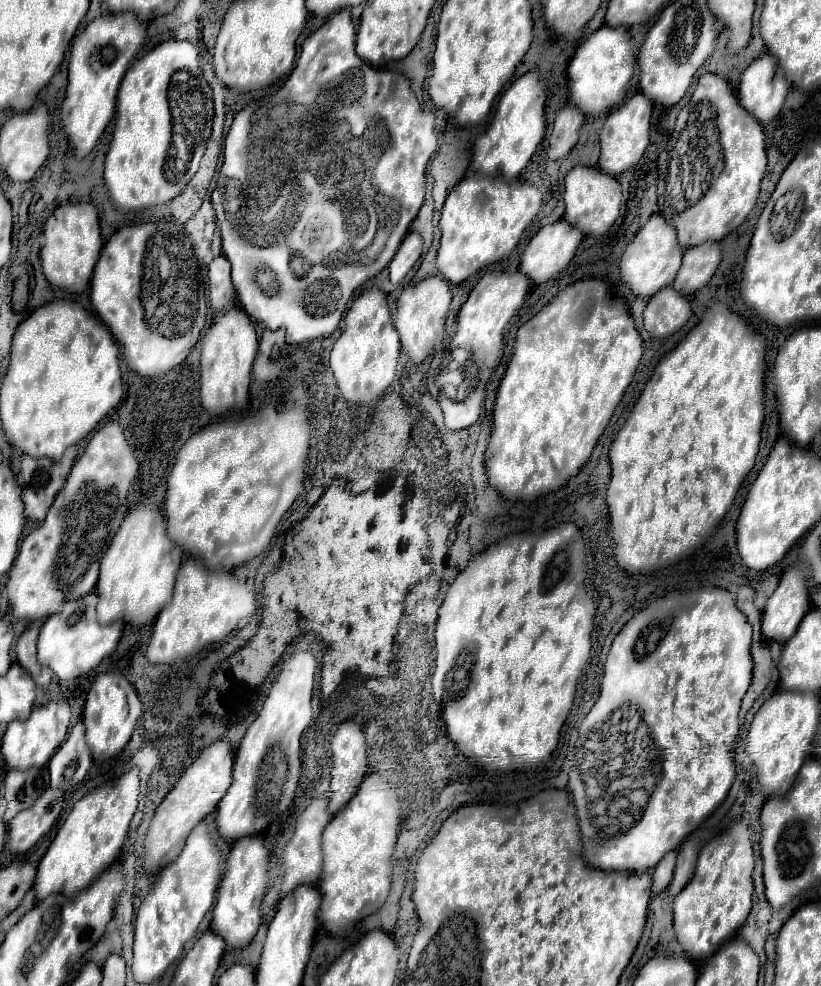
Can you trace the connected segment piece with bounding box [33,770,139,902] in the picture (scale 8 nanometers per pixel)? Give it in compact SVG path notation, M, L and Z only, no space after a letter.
M129 770L121 778L91 790L79 802L75 802L71 814L39 862L33 886L37 902L43 902L51 894L75 896L77 890L87 888L93 878L99 878L119 858L129 822L137 808L137 796L139 770Z

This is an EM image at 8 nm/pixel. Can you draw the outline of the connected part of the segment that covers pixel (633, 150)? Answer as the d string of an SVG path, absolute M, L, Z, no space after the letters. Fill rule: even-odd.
M633 94L631 98L627 98L621 106L617 106L605 120L603 128L601 128L601 158L599 158L599 168L605 174L613 174L619 176L621 172L633 168L645 154L647 146L649 146L649 130L651 130L651 112L653 112L653 104L649 102L649 98L645 98L643 94Z

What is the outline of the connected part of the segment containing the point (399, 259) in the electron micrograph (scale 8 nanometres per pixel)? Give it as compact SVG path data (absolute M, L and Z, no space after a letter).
M409 232L401 242L395 258L389 264L393 284L399 284L405 278L405 274L415 266L415 262L421 258L421 250L423 250L421 236L415 232Z

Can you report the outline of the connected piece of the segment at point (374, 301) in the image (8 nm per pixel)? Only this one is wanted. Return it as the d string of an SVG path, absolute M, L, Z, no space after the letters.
M377 286L367 288L351 304L345 316L345 324L347 328L343 330L343 334L339 336L331 350L331 370L341 394L349 402L369 406L375 400L379 400L393 382L397 358L401 354L401 342L391 320L387 294Z

